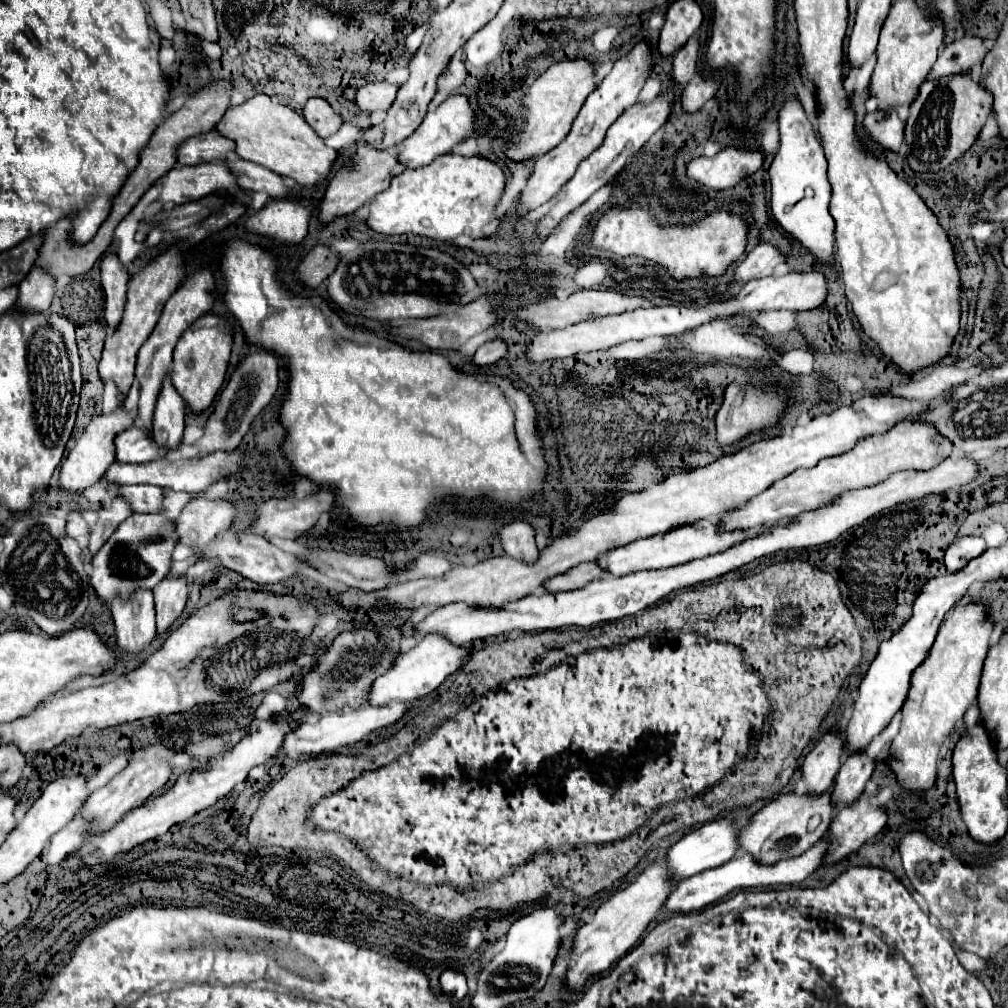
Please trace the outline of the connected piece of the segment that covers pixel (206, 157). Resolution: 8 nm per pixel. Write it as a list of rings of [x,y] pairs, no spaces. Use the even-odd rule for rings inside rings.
[[[213,129],[211,133],[205,133],[205,135],[197,135],[189,141],[185,141],[181,147],[179,147],[179,163],[181,165],[199,165],[199,163],[213,163],[215,159],[217,161],[225,161],[225,157],[235,151],[235,141],[229,139],[229,137],[223,137],[217,129]]]

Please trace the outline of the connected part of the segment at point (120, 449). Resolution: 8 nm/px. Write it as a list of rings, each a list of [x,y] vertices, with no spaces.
[[[135,425],[115,437],[115,447],[117,447],[115,461],[131,463],[131,465],[153,461],[157,457],[167,455],[165,449],[157,447],[157,443],[153,441],[153,437],[149,433],[145,433],[143,429],[139,429]]]

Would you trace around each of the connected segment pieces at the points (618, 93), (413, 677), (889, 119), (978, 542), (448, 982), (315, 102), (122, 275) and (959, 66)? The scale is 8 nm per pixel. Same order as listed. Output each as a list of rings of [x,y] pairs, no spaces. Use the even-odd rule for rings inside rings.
[[[639,43],[637,47],[633,47],[633,51],[627,57],[621,57],[619,61],[615,61],[611,73],[603,79],[601,85],[595,87],[595,91],[583,103],[579,115],[573,121],[569,135],[557,147],[553,147],[549,153],[541,155],[535,161],[533,175],[529,177],[527,187],[523,189],[521,199],[519,199],[521,215],[547,203],[565,185],[565,181],[569,181],[569,177],[573,177],[573,173],[577,171],[577,165],[601,147],[601,141],[605,139],[609,125],[613,125],[613,121],[617,121],[621,117],[621,113],[637,101],[637,95],[643,89],[645,79],[649,77],[649,69],[651,69],[651,53],[645,43]]]
[[[427,635],[411,651],[399,655],[393,661],[391,669],[385,671],[385,675],[381,675],[373,681],[373,685],[369,687],[367,703],[363,703],[363,705],[377,707],[377,705],[387,705],[389,701],[413,701],[417,697],[423,697],[427,693],[431,693],[433,689],[437,689],[445,681],[447,675],[457,671],[463,665],[465,657],[467,657],[467,653],[463,647],[455,647],[453,643],[445,641],[445,637],[441,637],[441,635]]]
[[[897,111],[867,113],[863,119],[863,131],[885,151],[899,153],[903,143],[903,123],[897,117]]]
[[[977,535],[959,537],[959,539],[947,549],[947,553],[945,553],[947,571],[953,573],[953,571],[963,569],[971,559],[979,557],[983,551],[985,551],[985,539],[983,539],[983,537],[977,537]]]
[[[445,971],[439,979],[441,985],[441,993],[451,997],[451,999],[463,999],[467,995],[467,981],[465,975],[459,971]]]
[[[321,97],[309,99],[305,109],[303,109],[303,115],[305,115],[307,123],[313,127],[313,131],[323,139],[337,133],[341,123],[343,123],[341,115]]]
[[[105,255],[101,261],[101,281],[105,291],[105,321],[109,331],[115,331],[123,317],[129,273],[125,265],[117,261],[117,255]]]
[[[963,37],[939,53],[937,63],[933,65],[933,73],[937,75],[955,75],[955,73],[969,73],[975,67],[981,67],[989,47],[981,37]]]

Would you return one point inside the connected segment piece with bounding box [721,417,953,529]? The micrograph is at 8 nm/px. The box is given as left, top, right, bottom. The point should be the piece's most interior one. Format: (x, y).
(912, 444)

